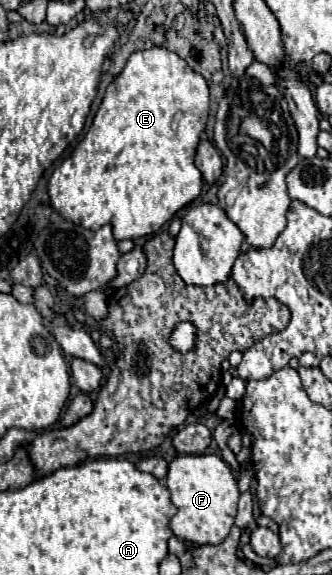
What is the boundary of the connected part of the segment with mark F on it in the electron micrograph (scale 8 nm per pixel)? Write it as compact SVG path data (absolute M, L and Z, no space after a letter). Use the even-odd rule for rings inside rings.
M181 454L169 464L165 484L171 490L171 502L177 506L177 514L169 524L177 538L203 546L221 544L229 536L241 494L229 464L225 464L215 454Z

